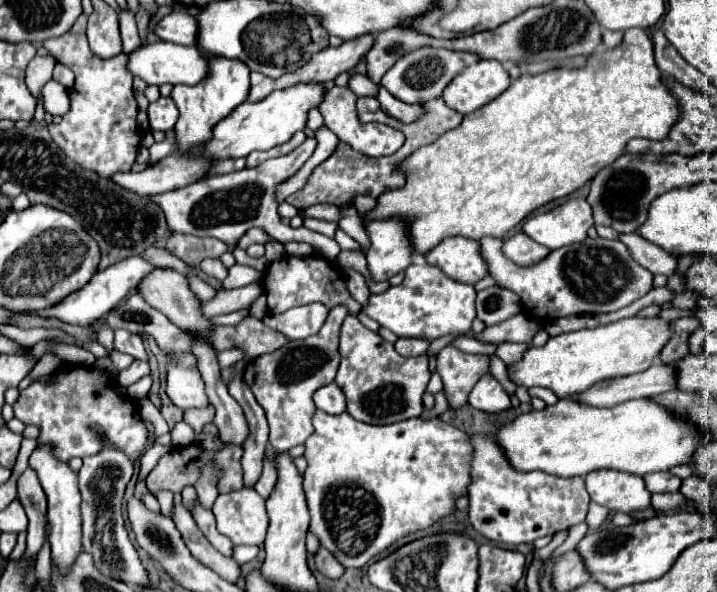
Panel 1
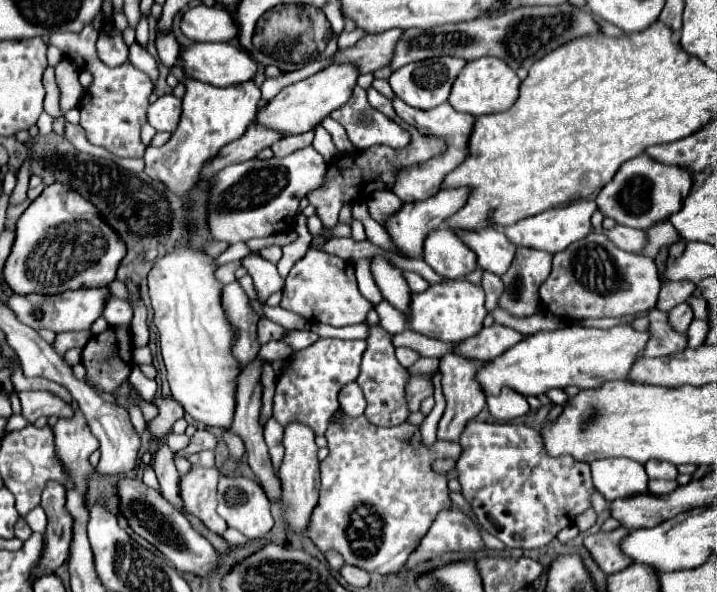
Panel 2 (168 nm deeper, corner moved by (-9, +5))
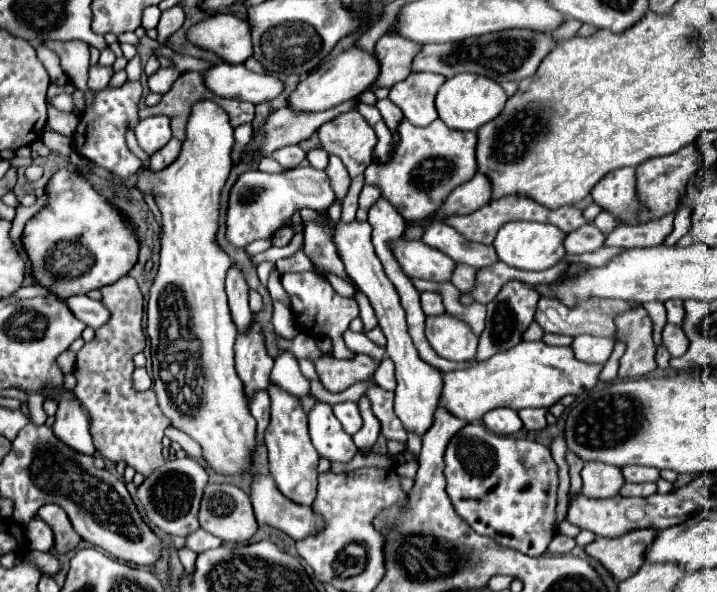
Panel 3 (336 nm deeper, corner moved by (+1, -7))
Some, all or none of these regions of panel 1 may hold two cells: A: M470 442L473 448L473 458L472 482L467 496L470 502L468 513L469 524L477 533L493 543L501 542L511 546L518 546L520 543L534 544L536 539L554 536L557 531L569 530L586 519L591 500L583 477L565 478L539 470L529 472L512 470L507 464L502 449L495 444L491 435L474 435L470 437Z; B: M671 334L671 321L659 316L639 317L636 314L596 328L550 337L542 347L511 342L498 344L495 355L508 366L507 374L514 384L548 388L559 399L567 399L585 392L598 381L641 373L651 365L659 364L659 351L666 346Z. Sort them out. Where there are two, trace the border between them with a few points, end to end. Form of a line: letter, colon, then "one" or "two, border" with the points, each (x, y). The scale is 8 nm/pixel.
A: one
B: two, border (530, 345), (517, 362), (508, 366)

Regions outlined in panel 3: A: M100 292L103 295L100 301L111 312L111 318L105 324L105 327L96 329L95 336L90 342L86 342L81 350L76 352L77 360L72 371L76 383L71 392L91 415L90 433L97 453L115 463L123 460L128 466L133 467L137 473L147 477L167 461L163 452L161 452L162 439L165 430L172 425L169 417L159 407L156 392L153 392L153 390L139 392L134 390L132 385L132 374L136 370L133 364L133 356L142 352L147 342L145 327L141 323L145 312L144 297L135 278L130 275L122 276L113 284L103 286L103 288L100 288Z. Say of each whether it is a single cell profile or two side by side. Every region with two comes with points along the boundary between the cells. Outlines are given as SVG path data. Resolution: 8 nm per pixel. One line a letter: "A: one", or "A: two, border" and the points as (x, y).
A: one

